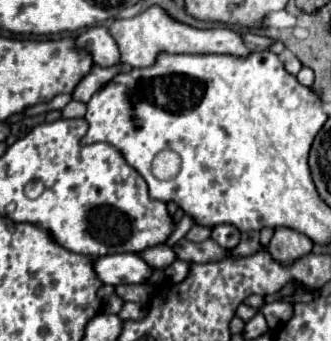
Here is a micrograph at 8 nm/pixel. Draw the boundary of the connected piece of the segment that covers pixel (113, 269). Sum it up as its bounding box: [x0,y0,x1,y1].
[93,253,155,287]

